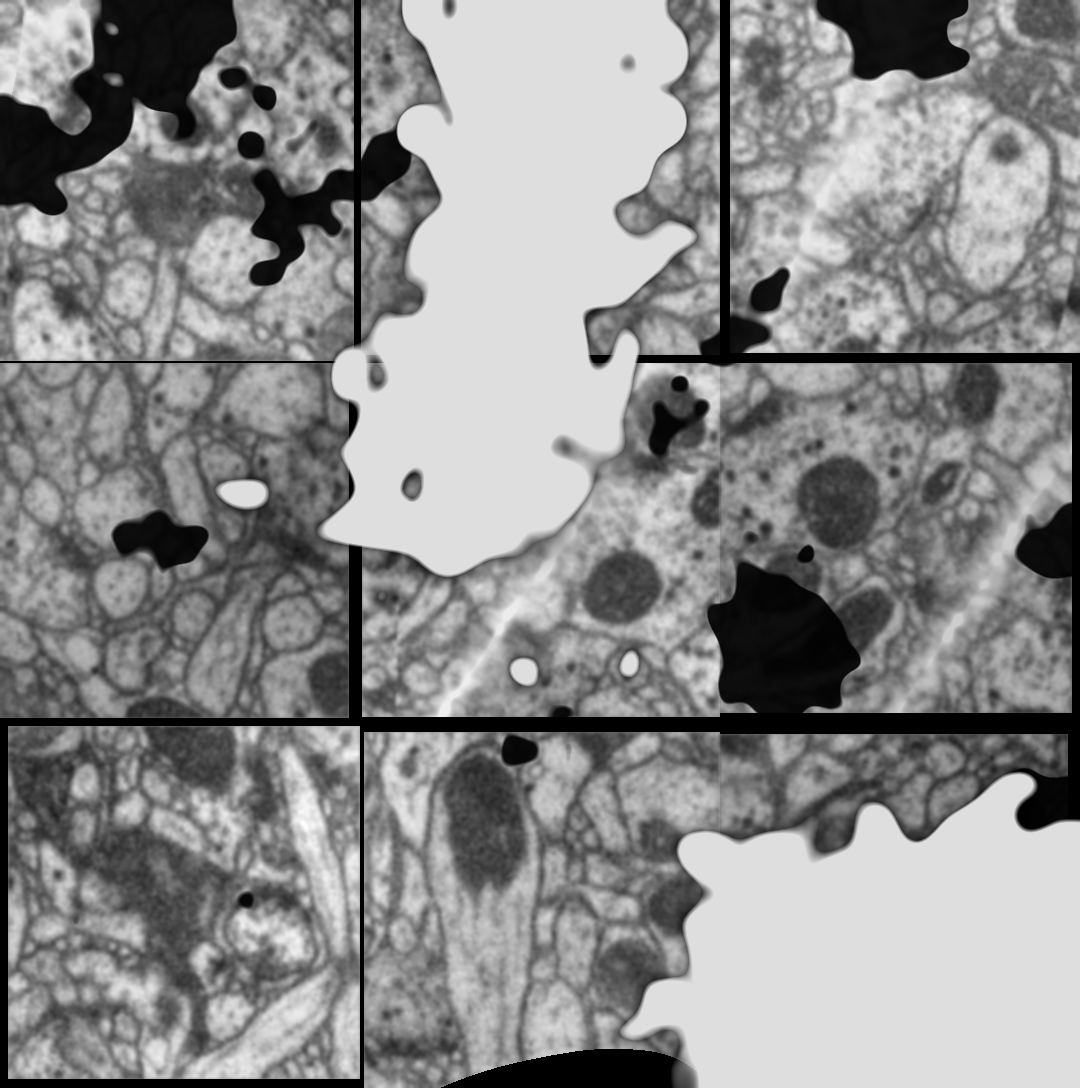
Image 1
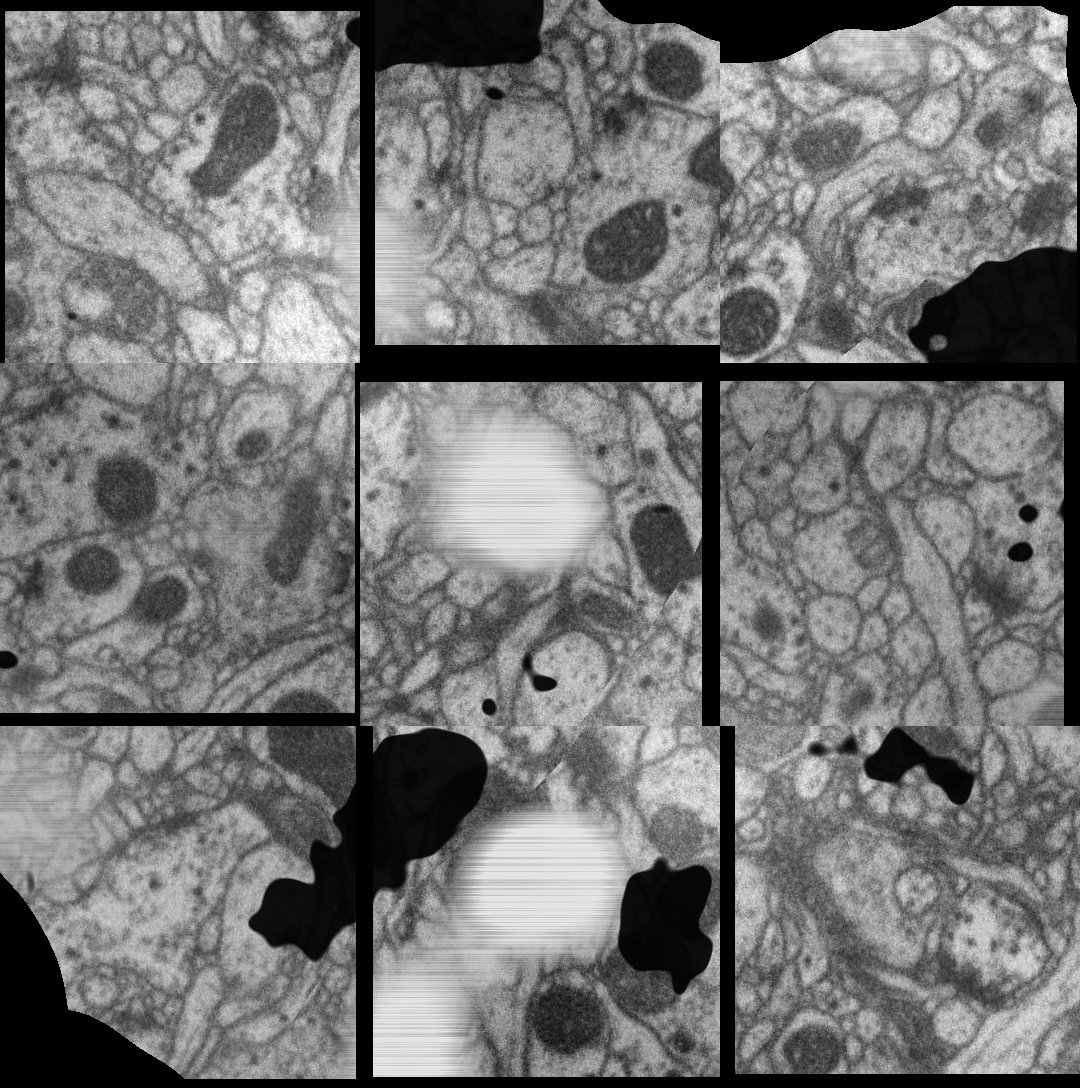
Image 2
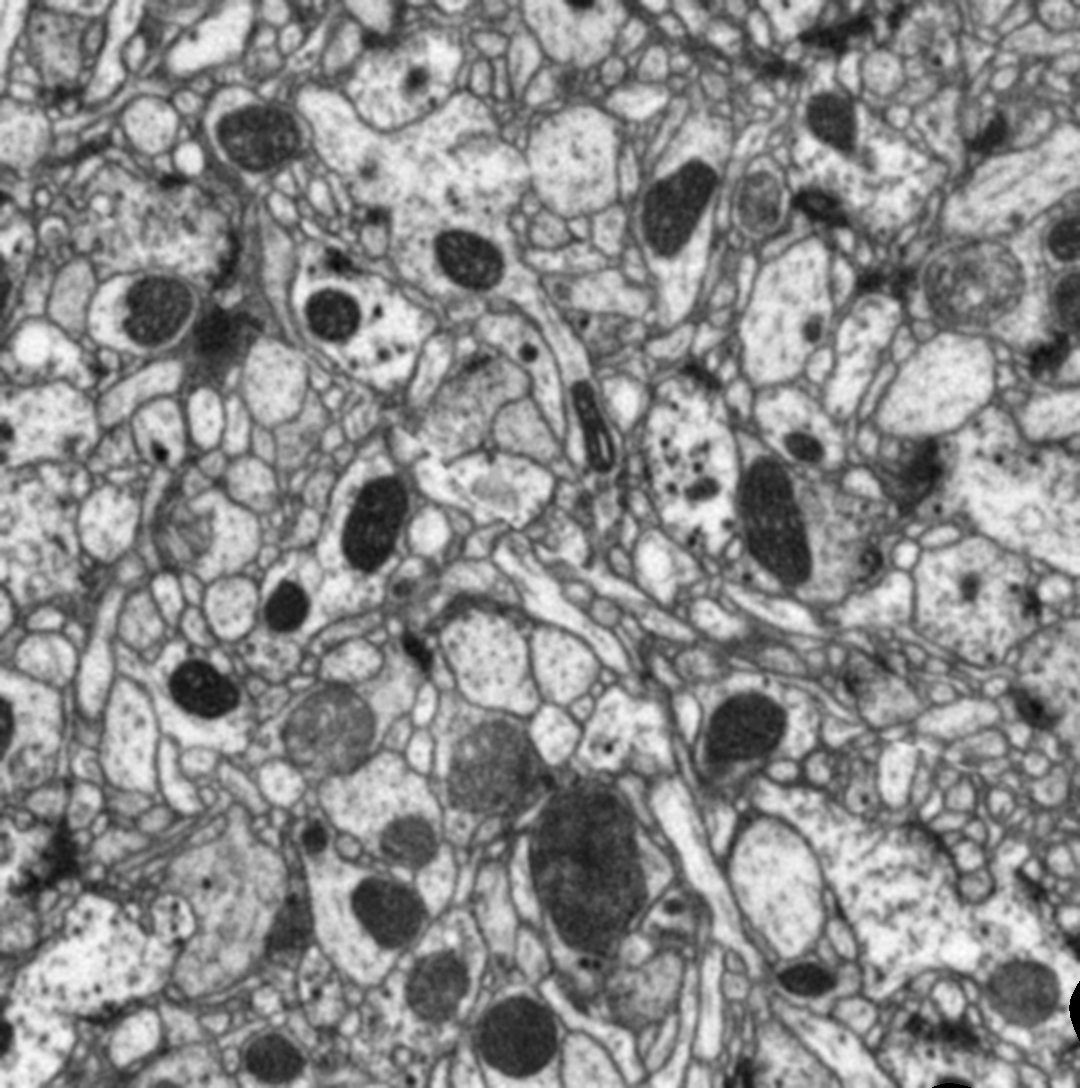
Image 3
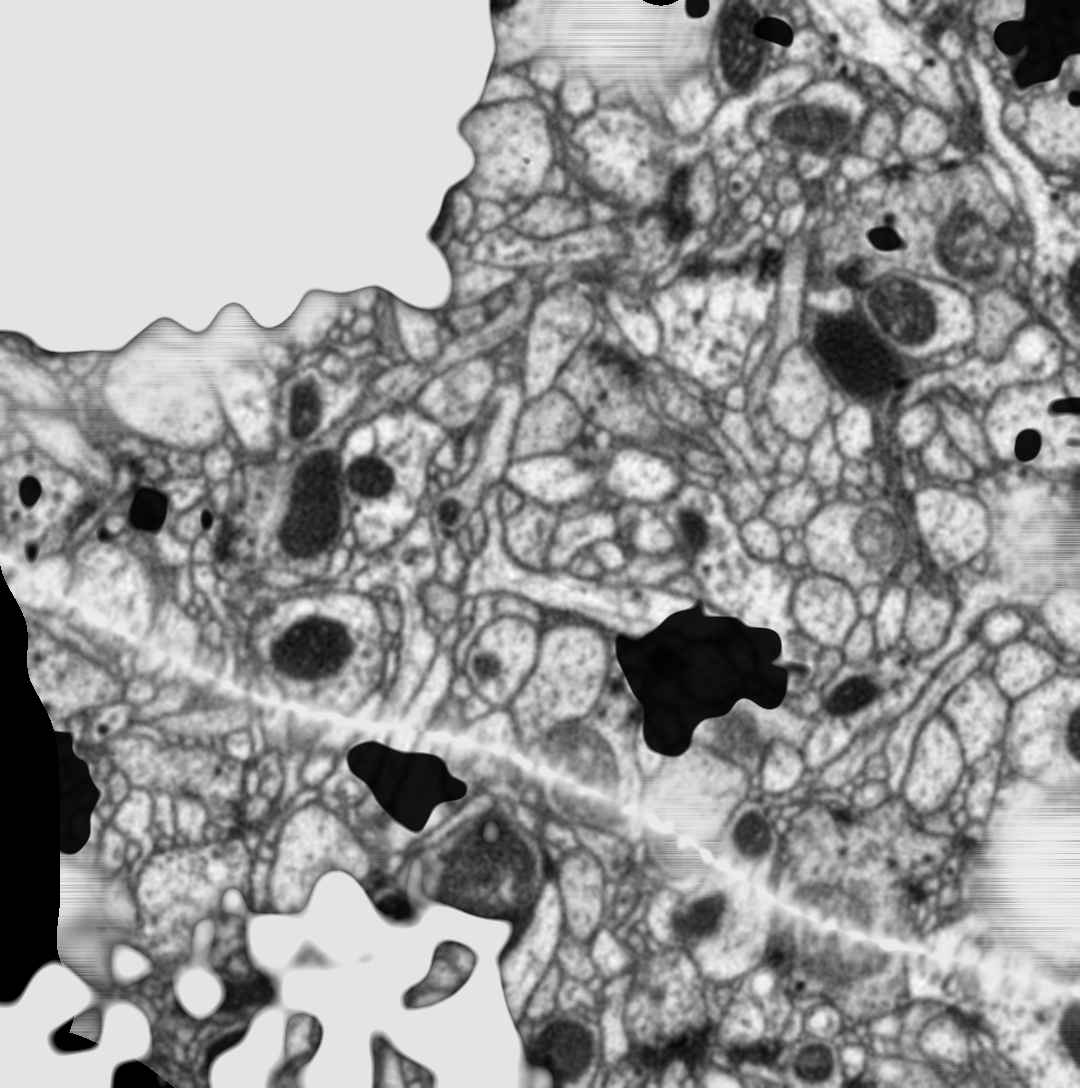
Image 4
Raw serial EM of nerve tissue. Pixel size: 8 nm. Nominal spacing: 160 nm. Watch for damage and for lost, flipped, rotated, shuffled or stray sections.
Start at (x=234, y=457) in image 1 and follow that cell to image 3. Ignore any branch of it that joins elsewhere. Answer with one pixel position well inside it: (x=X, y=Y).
(x=109, y=519)

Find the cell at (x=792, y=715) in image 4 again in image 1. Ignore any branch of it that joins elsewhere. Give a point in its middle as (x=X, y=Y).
(x=3, y=711)

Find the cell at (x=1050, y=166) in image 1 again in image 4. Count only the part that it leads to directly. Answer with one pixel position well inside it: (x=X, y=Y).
(x=319, y=862)

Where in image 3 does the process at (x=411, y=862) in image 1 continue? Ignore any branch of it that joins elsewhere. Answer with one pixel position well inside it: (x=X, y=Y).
(x=634, y=785)

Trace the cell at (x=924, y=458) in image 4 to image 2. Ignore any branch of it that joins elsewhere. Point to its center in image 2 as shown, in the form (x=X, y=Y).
(x=939, y=464)

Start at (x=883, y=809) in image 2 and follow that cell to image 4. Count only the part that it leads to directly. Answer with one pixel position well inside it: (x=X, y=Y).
(x=897, y=753)

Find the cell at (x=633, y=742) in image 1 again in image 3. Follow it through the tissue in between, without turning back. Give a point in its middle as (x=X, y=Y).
(x=419, y=752)

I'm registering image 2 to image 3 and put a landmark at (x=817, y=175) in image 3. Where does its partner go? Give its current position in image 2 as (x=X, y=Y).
(x=268, y=188)

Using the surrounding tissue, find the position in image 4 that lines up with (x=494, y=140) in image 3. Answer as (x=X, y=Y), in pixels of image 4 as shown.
(x=585, y=131)

